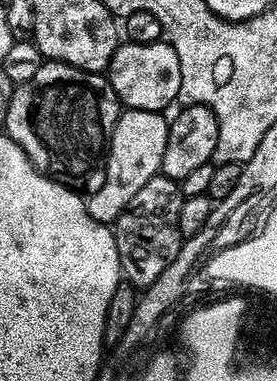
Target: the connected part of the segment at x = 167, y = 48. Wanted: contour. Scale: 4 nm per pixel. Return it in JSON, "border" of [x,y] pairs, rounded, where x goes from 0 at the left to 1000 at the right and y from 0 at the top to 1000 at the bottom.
{"border":[[[599,108],[567,113],[433,110],[379,194],[401,218],[408,244],[462,291],[567,291],[581,297],[603,276],[646,260],[653,160],[639,160],[639,139]]]}

